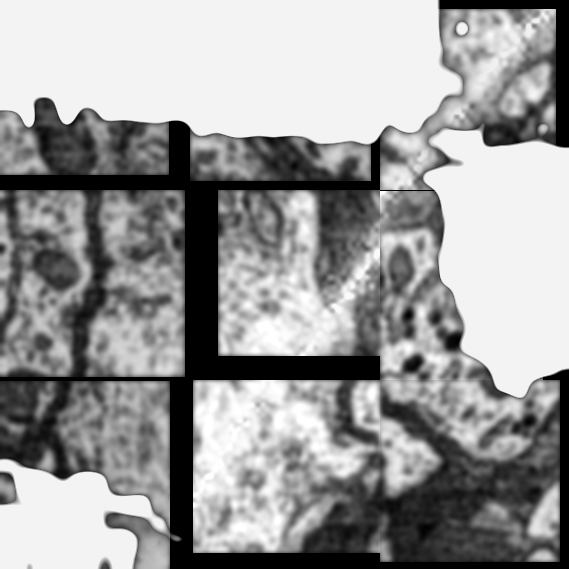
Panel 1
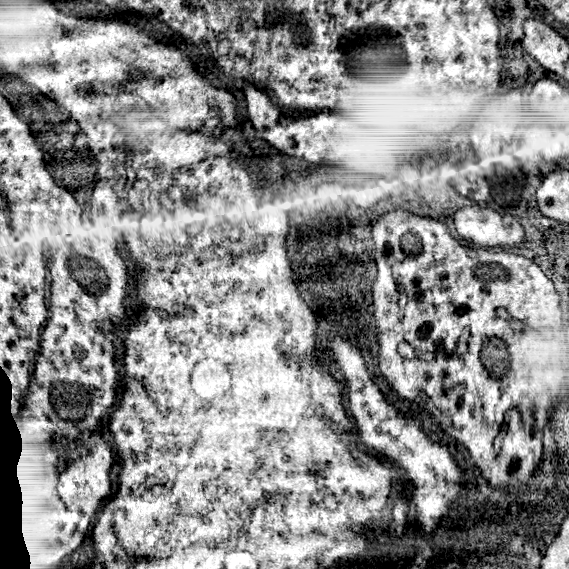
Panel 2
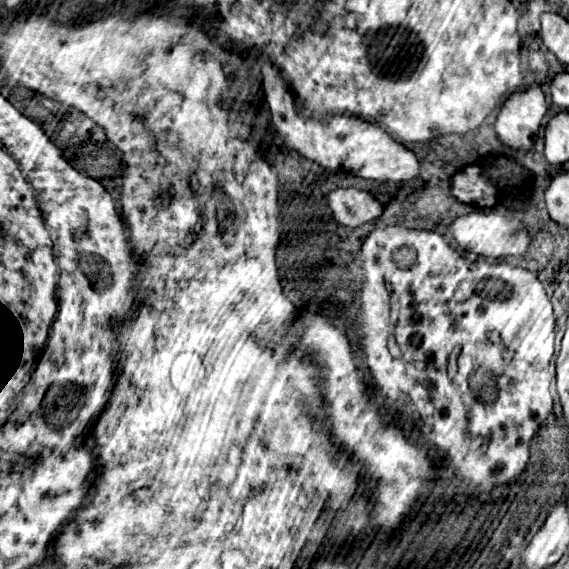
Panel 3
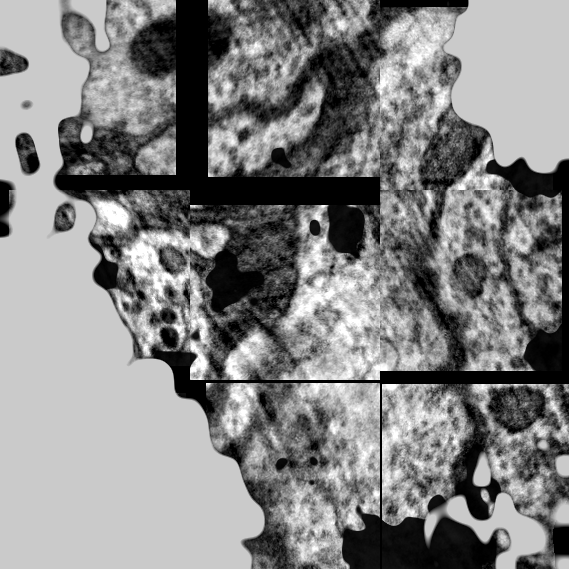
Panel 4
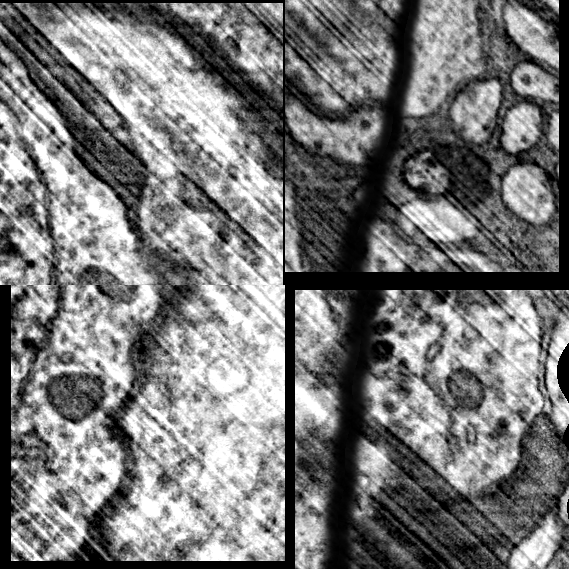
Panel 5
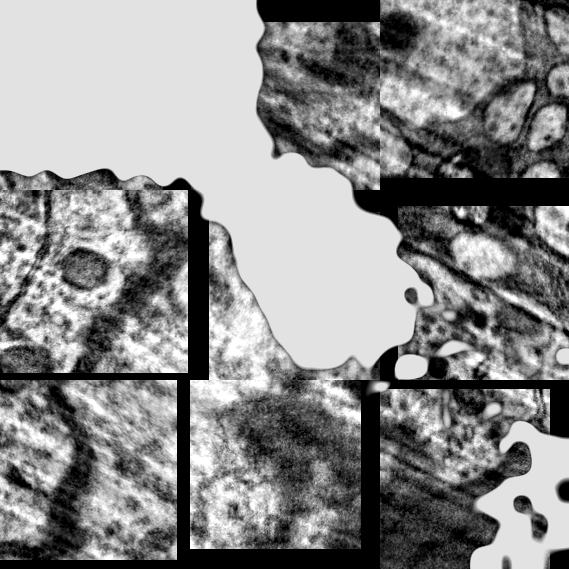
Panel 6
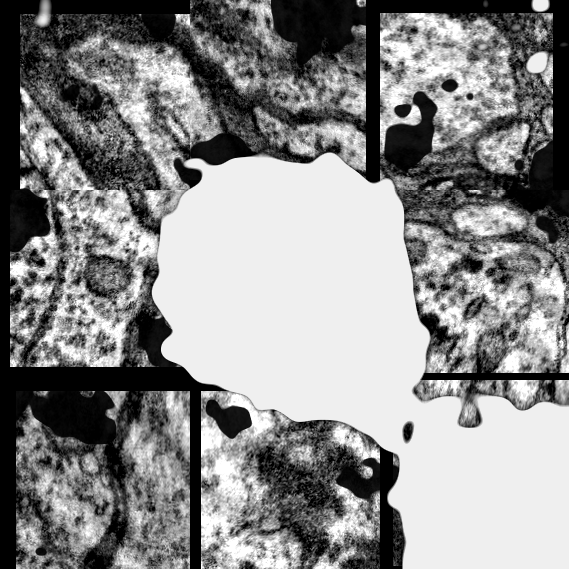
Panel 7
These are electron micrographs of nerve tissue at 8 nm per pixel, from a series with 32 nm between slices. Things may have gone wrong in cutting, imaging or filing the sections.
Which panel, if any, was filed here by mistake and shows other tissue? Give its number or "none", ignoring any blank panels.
none

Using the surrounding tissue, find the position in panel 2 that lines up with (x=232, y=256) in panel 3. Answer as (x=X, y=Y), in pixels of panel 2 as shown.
(x=240, y=251)

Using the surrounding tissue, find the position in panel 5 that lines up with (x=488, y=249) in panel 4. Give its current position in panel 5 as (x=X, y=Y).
(x=69, y=258)

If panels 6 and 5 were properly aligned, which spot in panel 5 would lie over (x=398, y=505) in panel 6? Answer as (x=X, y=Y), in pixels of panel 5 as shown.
(x=394, y=515)

